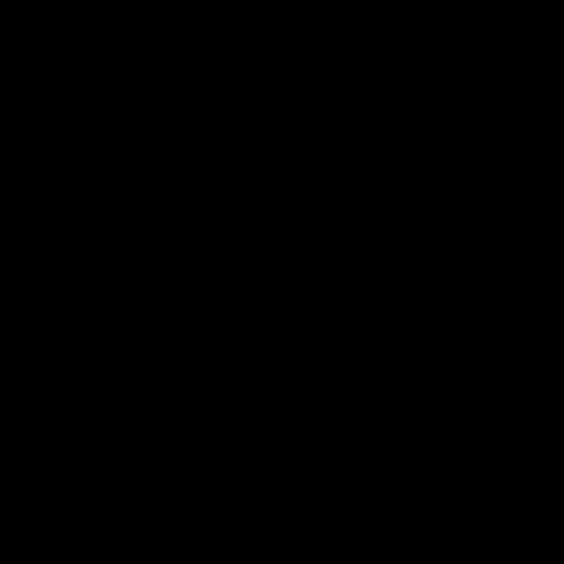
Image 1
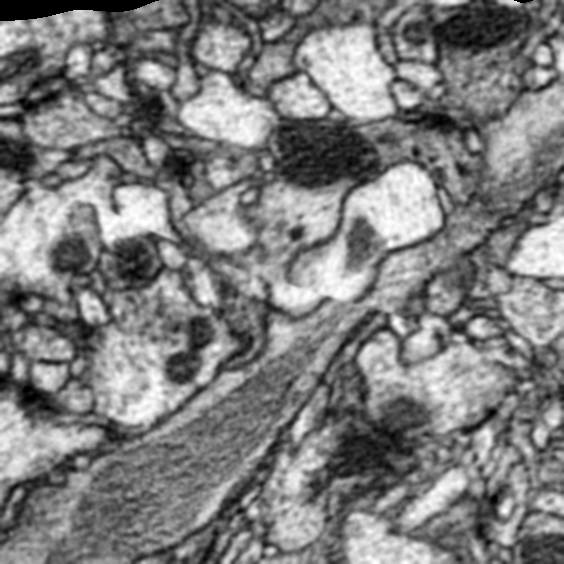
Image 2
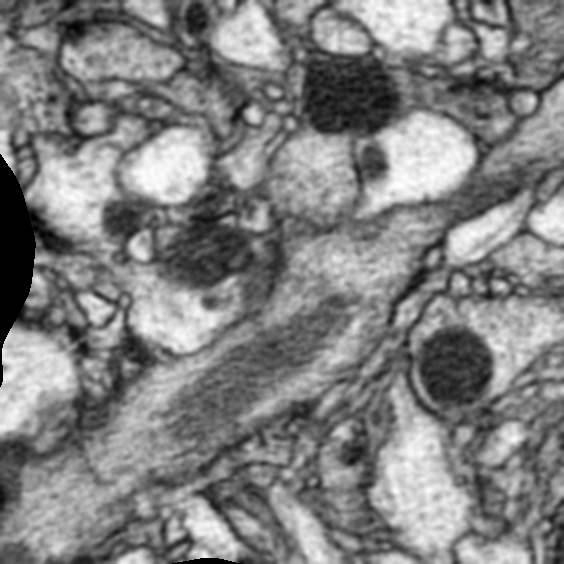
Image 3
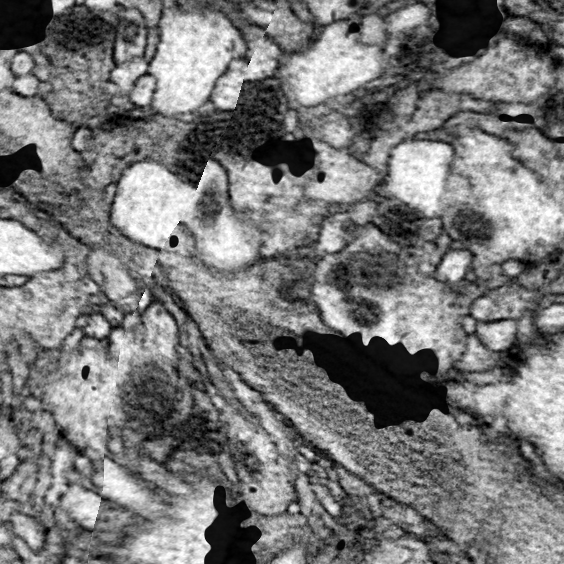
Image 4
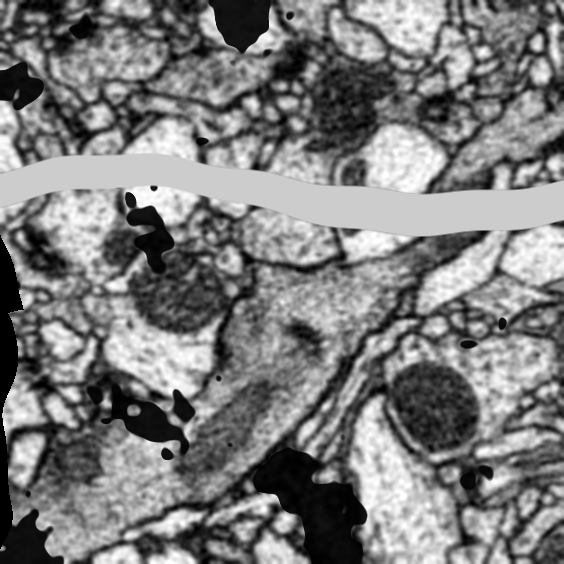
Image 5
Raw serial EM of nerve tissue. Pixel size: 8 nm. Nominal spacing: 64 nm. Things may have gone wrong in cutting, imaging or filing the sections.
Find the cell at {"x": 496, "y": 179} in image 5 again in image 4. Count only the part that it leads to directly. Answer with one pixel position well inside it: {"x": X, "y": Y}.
{"x": 112, "y": 278}

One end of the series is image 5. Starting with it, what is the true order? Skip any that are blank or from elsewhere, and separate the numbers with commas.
5, 3, 4, 2

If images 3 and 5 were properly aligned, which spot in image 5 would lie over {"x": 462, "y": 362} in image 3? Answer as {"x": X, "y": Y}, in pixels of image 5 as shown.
{"x": 443, "y": 401}

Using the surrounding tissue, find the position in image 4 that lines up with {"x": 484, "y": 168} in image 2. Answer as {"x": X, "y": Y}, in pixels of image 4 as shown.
{"x": 65, "y": 164}

